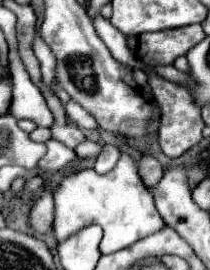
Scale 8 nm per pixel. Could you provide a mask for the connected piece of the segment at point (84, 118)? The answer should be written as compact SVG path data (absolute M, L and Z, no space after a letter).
M69 99L69 103L65 105L65 111L67 111L67 117L81 129L87 129L87 131L95 131L97 129L97 119L91 117L91 113L87 113L83 107L79 107L73 99Z

